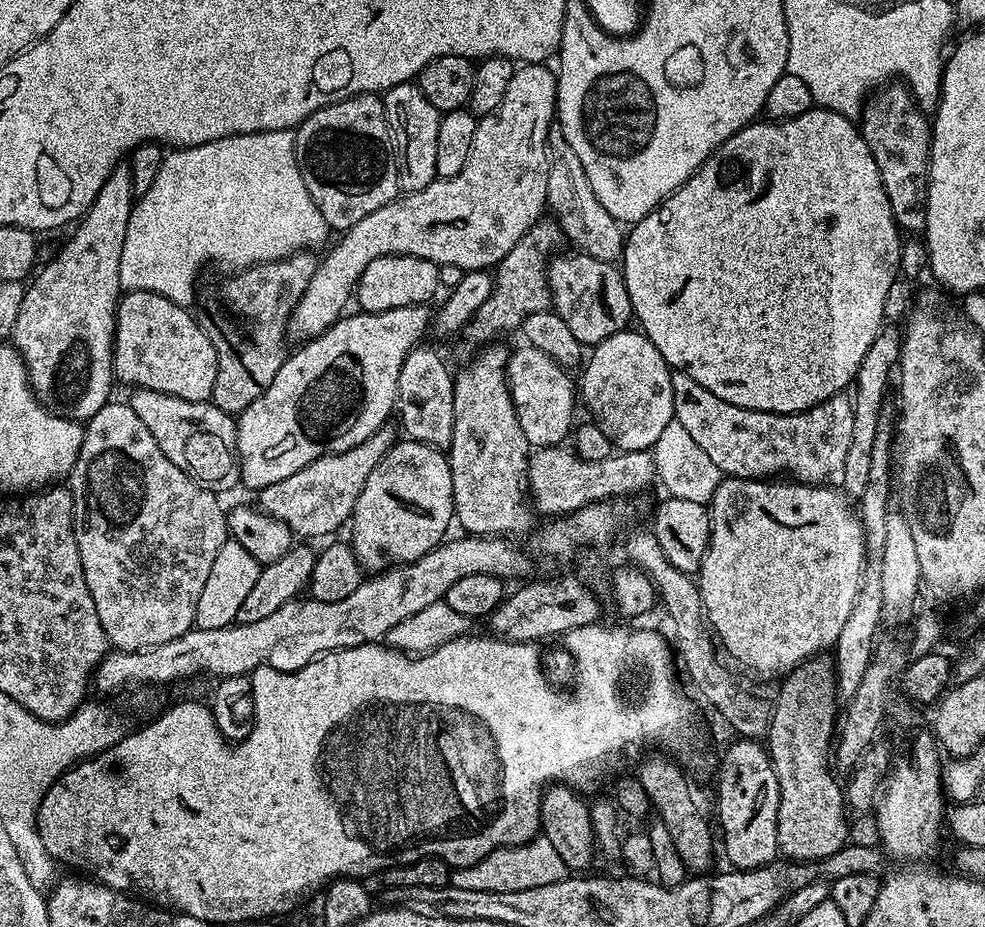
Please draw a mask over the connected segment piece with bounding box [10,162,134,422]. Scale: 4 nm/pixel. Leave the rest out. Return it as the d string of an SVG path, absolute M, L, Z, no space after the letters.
M121 162L112 171L110 178L102 182L102 190L75 225L76 233L65 242L64 249L44 269L41 267L25 287L22 310L18 310L18 322L14 322L10 340L24 359L32 392L44 407L57 416L86 422L98 414L104 404L109 403L111 396L108 395L112 392L112 384L114 385L112 338L116 331L116 309L122 295L122 242L126 242L126 226L130 226L133 203L132 170L127 163Z

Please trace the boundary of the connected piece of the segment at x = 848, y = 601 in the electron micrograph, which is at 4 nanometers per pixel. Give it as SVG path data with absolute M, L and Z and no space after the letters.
M737 476L721 479L718 490L714 490L714 498L710 505L712 513L710 542L698 569L700 601L704 604L704 615L714 633L715 639L718 641L719 647L725 653L728 651L734 659L741 660L750 671L757 672L764 680L770 679L771 676L783 678L789 672L793 672L799 664L804 664L807 660L812 659L813 656L835 649L842 628L846 626L846 620L854 607L855 598L858 596L859 583L862 582L864 555L867 553L861 519L854 511L853 505L851 508L847 504L849 501L843 491L840 491L841 493L835 492L832 486L821 486L818 484L776 483L780 482L769 482L764 478L743 480Z

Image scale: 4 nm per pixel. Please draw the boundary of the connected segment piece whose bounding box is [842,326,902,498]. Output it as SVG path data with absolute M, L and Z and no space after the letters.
M885 326L881 328L878 338L870 345L866 352L866 358L862 360L862 366L858 366L858 374L854 381L856 396L854 395L854 430L850 434L850 450L846 452L846 462L842 473L843 487L847 495L859 498L863 494L863 488L869 481L870 454L873 453L875 430L878 427L880 411L886 405L884 395L888 392L888 383L893 383L894 369L900 363L900 349L902 347L901 329Z

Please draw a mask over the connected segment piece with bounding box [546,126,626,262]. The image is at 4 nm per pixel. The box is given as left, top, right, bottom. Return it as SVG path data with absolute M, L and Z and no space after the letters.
M558 126L548 129L548 181L546 182L547 207L557 224L565 241L573 244L585 256L593 256L596 260L621 259L626 239L625 229L619 220L598 202L594 190L590 190L590 178L586 178L586 170L582 170L582 162L578 162L578 154L570 150L562 130Z

